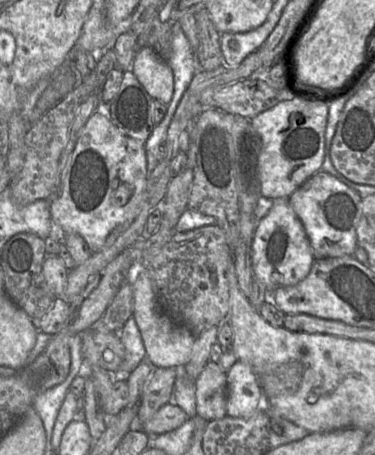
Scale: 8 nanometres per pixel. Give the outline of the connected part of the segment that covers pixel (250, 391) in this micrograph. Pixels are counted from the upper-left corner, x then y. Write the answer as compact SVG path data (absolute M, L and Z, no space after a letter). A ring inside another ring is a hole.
M237 360L226 372L226 415L248 417L260 408L268 408L257 374L243 361Z

